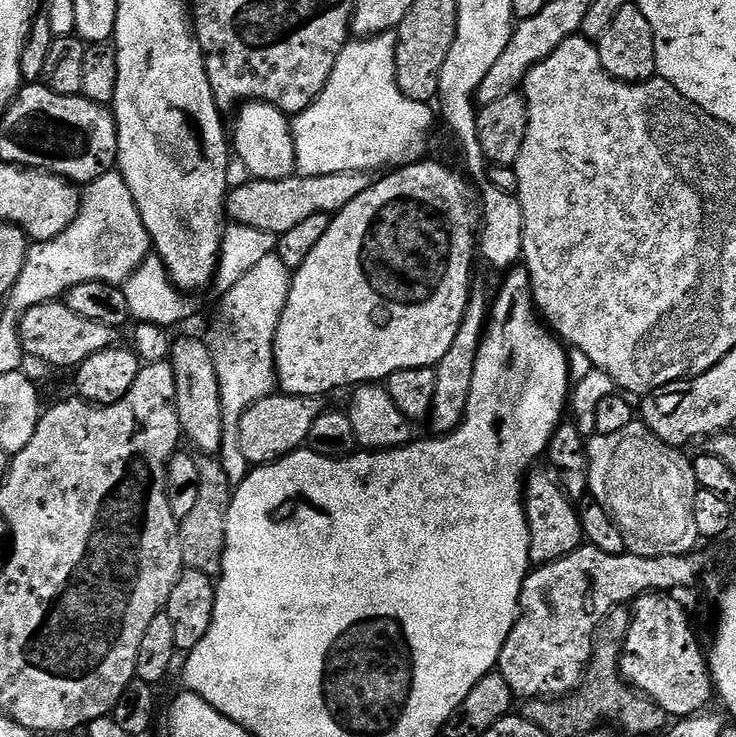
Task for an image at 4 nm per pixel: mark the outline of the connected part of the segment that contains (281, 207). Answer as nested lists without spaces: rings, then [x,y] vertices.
[[[339,172],[338,174],[322,174],[321,176],[302,176],[293,174],[285,180],[247,181],[231,189],[226,201],[226,216],[233,224],[241,224],[253,228],[256,232],[269,232],[279,238],[286,230],[294,230],[306,218],[315,216],[331,217],[341,212],[358,194],[362,194],[374,182],[366,172]]]

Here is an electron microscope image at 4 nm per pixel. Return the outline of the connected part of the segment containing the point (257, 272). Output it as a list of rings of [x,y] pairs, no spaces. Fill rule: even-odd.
[[[279,258],[254,266],[237,285],[223,293],[220,322],[213,326],[210,336],[206,338],[218,376],[223,412],[223,438],[218,458],[234,490],[245,481],[250,471],[238,439],[242,414],[254,402],[270,396],[276,388],[273,343],[286,298],[289,297],[290,283],[289,269]]]

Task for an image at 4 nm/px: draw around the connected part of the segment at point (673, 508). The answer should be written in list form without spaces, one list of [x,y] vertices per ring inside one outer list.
[[[633,422],[627,424],[622,430],[618,430],[616,434],[602,435],[595,433],[589,437],[586,447],[588,449],[588,489],[591,499],[596,501],[615,522],[622,534],[624,547],[631,556],[638,557],[658,557],[658,556],[686,556],[693,551],[692,548],[696,543],[701,543],[702,537],[698,534],[698,526],[694,523],[694,498],[698,491],[696,483],[696,469],[693,461],[688,461],[681,449],[672,448],[666,442],[662,442],[659,438],[645,426],[643,422]]]

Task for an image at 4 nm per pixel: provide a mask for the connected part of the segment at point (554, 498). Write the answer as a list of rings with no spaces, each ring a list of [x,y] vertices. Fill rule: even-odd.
[[[533,467],[525,477],[524,513],[527,516],[530,538],[529,561],[536,566],[568,556],[583,541],[580,517],[575,505],[568,499],[560,485],[557,473],[551,467]]]

